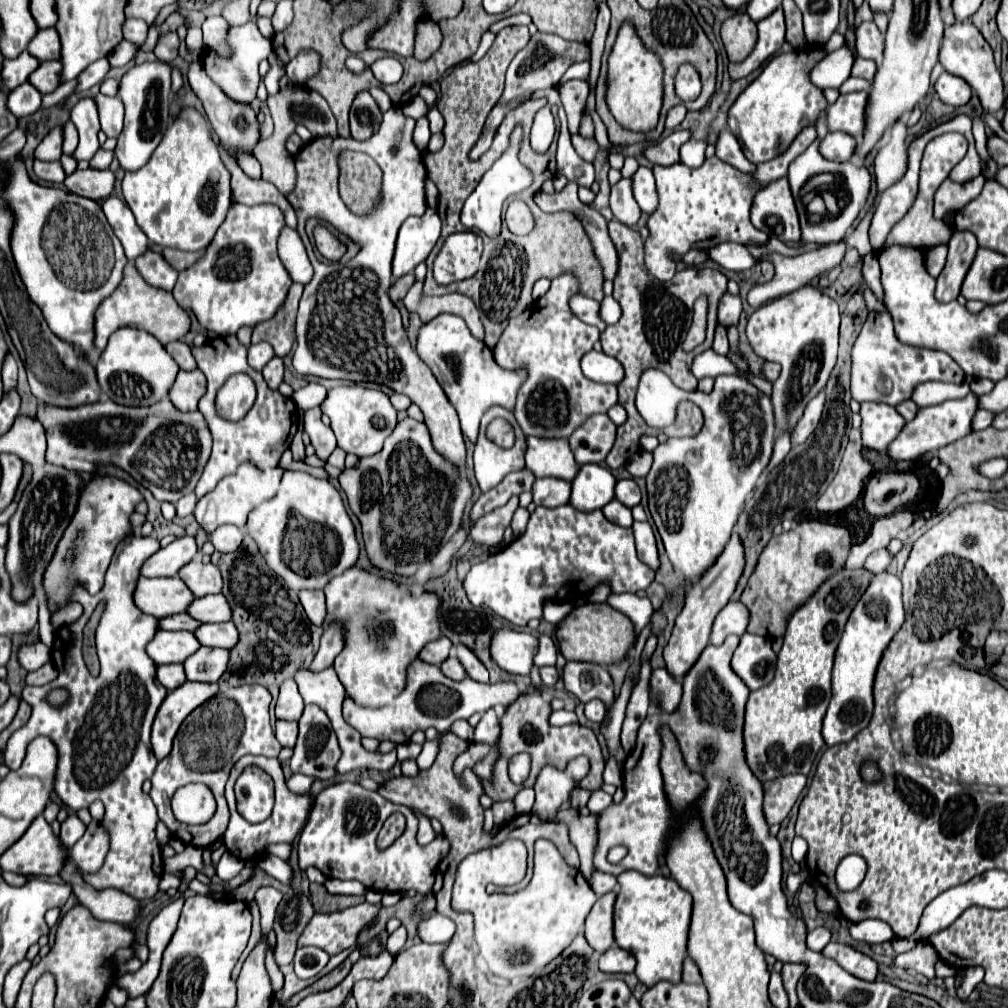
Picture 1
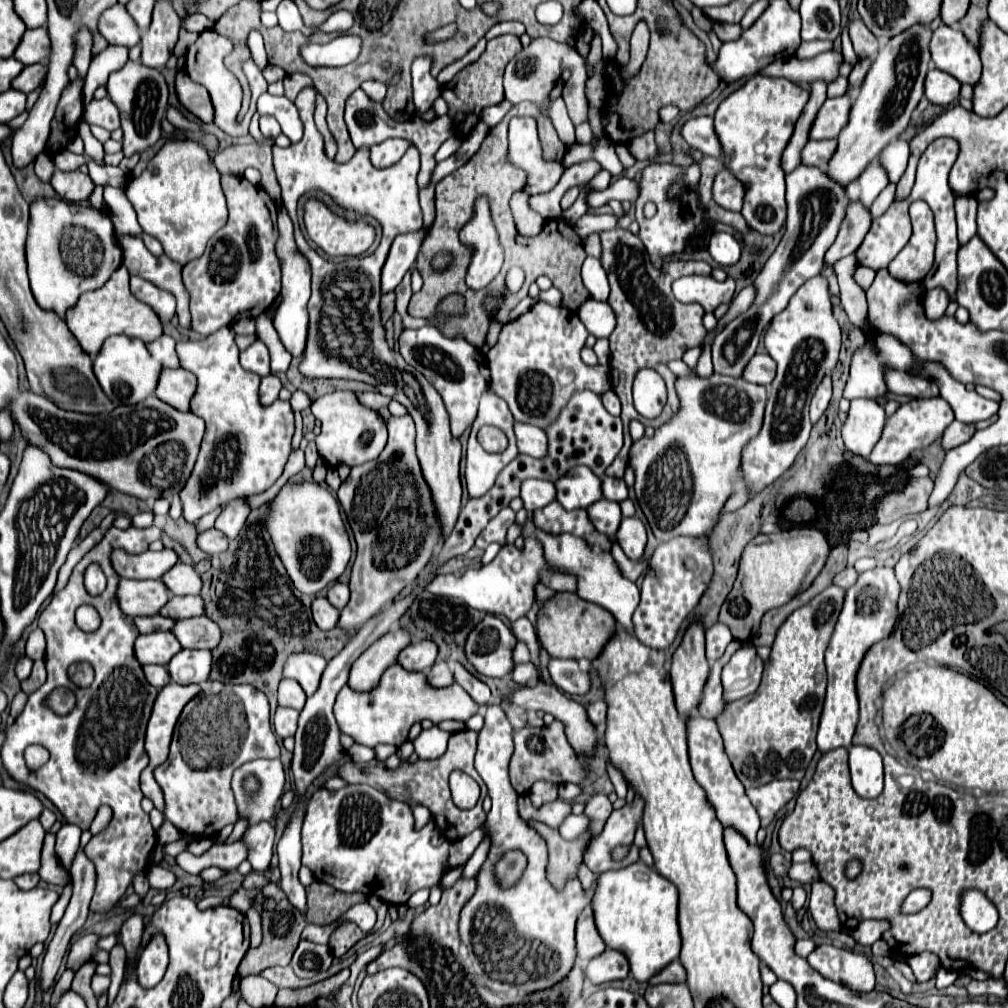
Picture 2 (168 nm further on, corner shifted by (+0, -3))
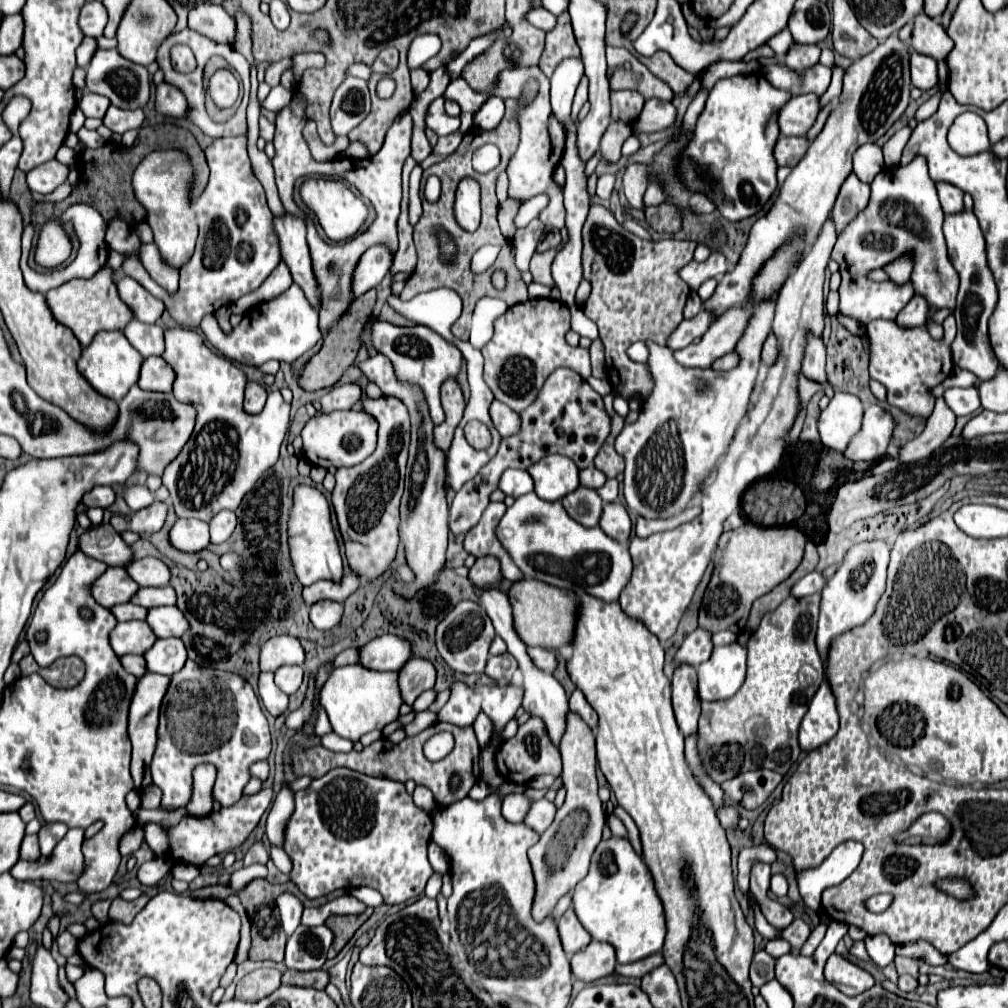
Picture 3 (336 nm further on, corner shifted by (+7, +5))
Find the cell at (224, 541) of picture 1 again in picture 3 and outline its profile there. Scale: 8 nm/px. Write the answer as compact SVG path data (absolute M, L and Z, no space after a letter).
M178 519L172 525L168 537L170 537L170 543L178 551L196 553L196 551L208 547L208 543L210 543L208 531L210 531L210 527L204 521L198 521L198 519Z

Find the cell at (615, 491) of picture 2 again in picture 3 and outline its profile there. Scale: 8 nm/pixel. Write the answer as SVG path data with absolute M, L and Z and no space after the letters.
M588 467L580 471L580 485L590 487L590 489L598 489L602 487L606 481L606 475L602 471L598 471L596 467Z

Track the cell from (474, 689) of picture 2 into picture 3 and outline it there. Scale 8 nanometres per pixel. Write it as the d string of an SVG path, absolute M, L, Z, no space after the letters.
M454 683L448 703L438 713L438 721L446 721L458 727L472 727L478 713L480 695L464 683Z

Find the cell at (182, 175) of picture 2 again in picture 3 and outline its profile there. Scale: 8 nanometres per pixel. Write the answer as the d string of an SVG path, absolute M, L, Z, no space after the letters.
M176 149L154 151L134 171L134 191L140 203L148 211L146 223L154 231L154 243L158 245L162 259L176 269L180 269L184 263L190 261L198 237L196 215L188 199L188 189L192 185L192 179L194 179L194 169L190 167L188 157Z

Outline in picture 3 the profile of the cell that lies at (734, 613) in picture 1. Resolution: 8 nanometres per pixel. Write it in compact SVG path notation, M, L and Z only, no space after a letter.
M696 629L694 633L690 633L684 643L680 645L678 653L672 659L672 669L676 669L678 665L686 663L692 667L698 667L700 663L704 663L710 653L712 653L712 641L710 641L710 633L704 629Z

